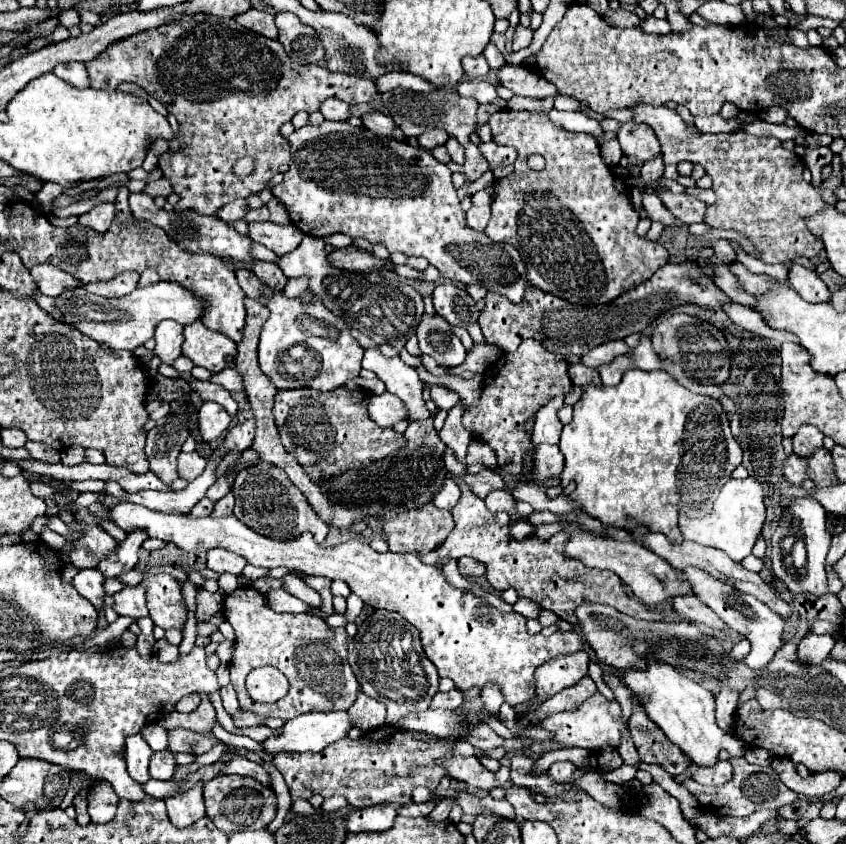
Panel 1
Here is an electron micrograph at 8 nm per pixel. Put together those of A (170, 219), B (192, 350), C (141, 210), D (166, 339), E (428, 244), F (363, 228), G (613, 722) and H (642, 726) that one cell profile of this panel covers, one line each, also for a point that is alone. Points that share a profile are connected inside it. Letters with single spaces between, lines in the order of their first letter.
A C
B
D
E F
G
H

